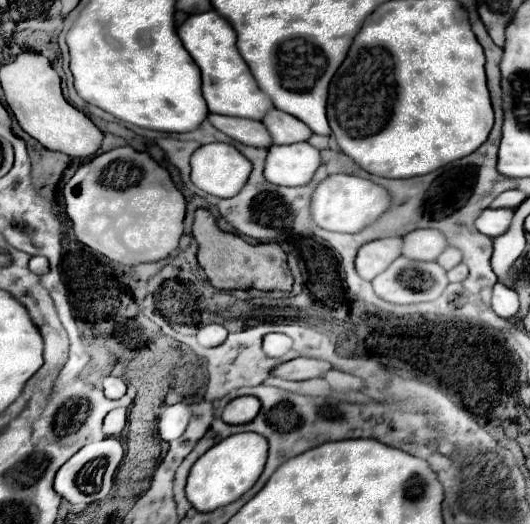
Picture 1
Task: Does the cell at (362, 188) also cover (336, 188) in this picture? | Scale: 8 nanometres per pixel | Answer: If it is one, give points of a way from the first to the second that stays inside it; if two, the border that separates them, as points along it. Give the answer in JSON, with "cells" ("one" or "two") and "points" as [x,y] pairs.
{"cells":"one","points":[[349,187]]}

